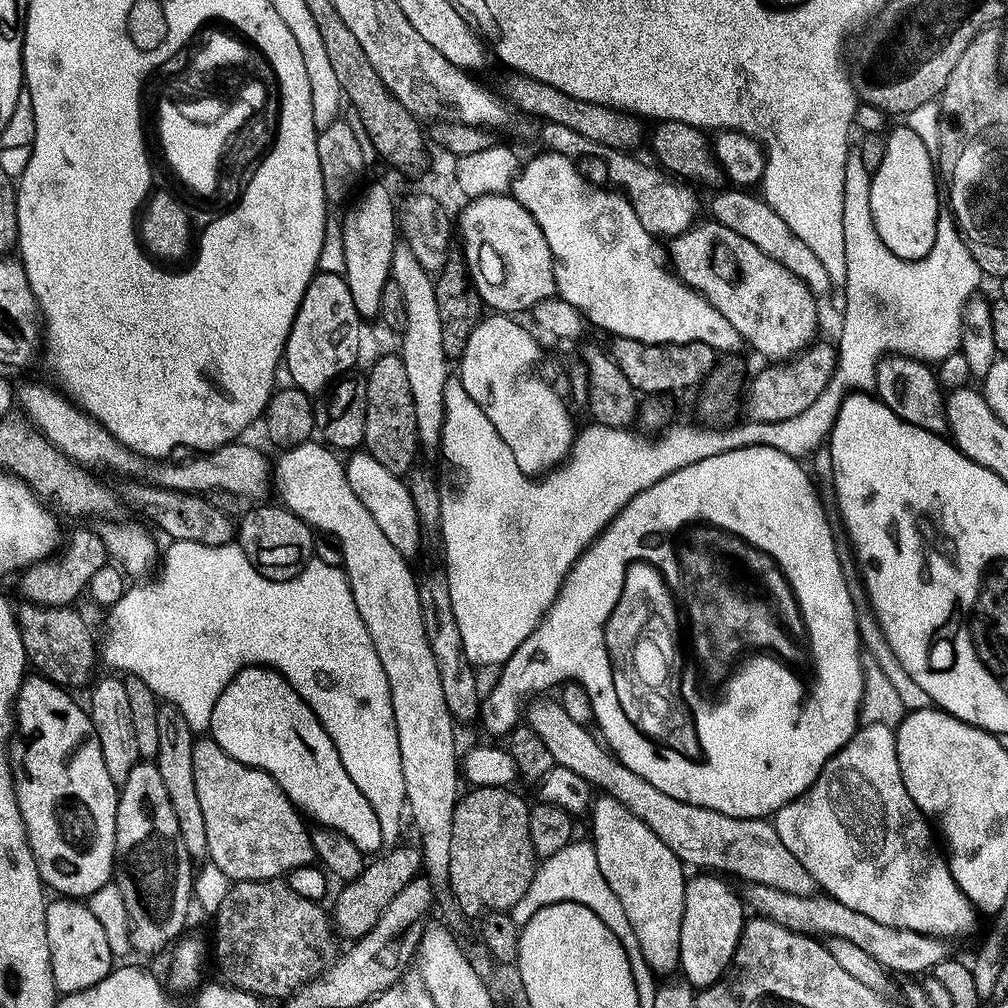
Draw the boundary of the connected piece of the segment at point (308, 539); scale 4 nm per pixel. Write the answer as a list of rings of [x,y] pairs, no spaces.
[[[264,508],[261,512],[248,512],[240,520],[238,543],[246,558],[269,580],[286,580],[297,576],[313,559],[313,529],[294,513],[280,508]]]

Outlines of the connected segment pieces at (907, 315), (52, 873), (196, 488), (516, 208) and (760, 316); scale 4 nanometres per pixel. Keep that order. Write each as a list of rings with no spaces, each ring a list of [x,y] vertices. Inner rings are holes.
[[[858,148],[851,149],[847,158],[846,178],[843,179],[843,237],[846,243],[847,282],[842,292],[846,298],[844,304],[844,320],[842,332],[838,339],[838,366],[831,382],[820,394],[818,400],[804,410],[801,415],[780,421],[743,421],[744,424],[712,430],[710,426],[678,426],[671,425],[658,437],[650,437],[632,430],[602,425],[591,421],[588,426],[579,429],[574,444],[636,444],[636,491],[649,488],[670,473],[685,469],[686,466],[700,462],[704,458],[716,457],[718,454],[732,449],[748,448],[750,445],[770,446],[782,450],[788,456],[804,458],[804,455],[815,453],[831,435],[833,422],[836,421],[841,403],[856,389],[870,390],[876,385],[878,364],[886,355],[898,353],[922,363],[939,364],[950,354],[959,351],[962,343],[964,307],[977,291],[982,273],[976,258],[970,254],[963,235],[955,223],[941,222],[936,226],[936,241],[932,247],[932,255],[923,260],[903,260],[882,242],[873,222],[873,210],[870,208],[871,171],[862,162]]]
[[[39,674],[29,675],[22,682],[20,692],[16,695],[14,705],[14,728],[24,741],[20,744],[20,761],[14,764],[14,779],[16,782],[16,801],[19,802],[20,813],[24,819],[24,829],[28,831],[28,844],[36,855],[36,869],[40,871],[41,881],[49,889],[52,888],[64,898],[87,898],[95,894],[102,886],[106,886],[114,876],[116,859],[116,802],[118,799],[118,785],[112,781],[110,774],[106,774],[106,762],[102,758],[102,746],[96,737],[92,725],[92,717],[83,707],[80,708],[72,701],[73,693],[60,687],[53,680]]]
[[[240,443],[226,444],[222,448],[217,448],[215,452],[189,455],[192,457],[182,461],[181,464],[168,464],[156,478],[157,483],[164,488],[179,492],[211,494],[210,492],[224,491],[256,500],[268,486],[270,488],[269,481],[268,484],[264,481],[270,476],[270,460],[268,462],[258,449]]]
[[[511,194],[505,195],[486,195],[469,199],[466,206],[460,212],[460,224],[458,220],[458,236],[464,239],[464,252],[462,251],[462,259],[470,273],[472,287],[476,289],[477,295],[487,307],[496,314],[520,314],[516,312],[527,313],[536,303],[542,302],[543,299],[550,299],[557,295],[556,290],[556,261],[552,258],[552,251],[546,242],[546,234],[542,234],[542,230],[538,226],[538,222],[530,214],[530,210],[526,210],[526,206],[519,204],[515,196]]]
[[[693,223],[681,236],[671,237],[671,267],[688,287],[709,300],[738,330],[741,341],[761,352],[765,361],[791,361],[817,339],[817,297],[804,281],[764,254],[750,239],[720,223],[709,223]]]

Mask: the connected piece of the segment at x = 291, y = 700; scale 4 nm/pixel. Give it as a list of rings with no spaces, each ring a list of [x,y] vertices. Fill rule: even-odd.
[[[263,666],[242,669],[229,682],[226,690],[218,694],[218,702],[214,702],[214,710],[210,714],[208,732],[210,738],[218,742],[218,746],[222,746],[226,754],[230,754],[230,758],[238,758],[238,762],[251,768],[261,768],[263,772],[270,774],[270,778],[274,778],[274,782],[282,786],[297,809],[305,817],[313,816],[320,823],[317,825],[350,838],[356,849],[365,854],[379,853],[385,847],[382,826],[378,826],[378,814],[374,814],[370,802],[366,802],[362,790],[358,790],[356,781],[350,778],[346,766],[342,766],[342,758],[338,758],[334,742],[330,734],[326,734],[314,710],[310,710],[308,703],[296,693],[294,686],[290,686],[281,672]]]

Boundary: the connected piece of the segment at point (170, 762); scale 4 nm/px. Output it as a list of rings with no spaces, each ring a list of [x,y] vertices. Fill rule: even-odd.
[[[167,702],[161,703],[158,707],[158,754],[154,757],[154,762],[158,766],[158,774],[162,774],[166,794],[170,794],[170,806],[174,806],[174,818],[178,818],[182,842],[193,861],[200,862],[200,859],[203,861],[208,855],[208,842],[206,818],[202,818],[202,806],[198,802],[198,790],[194,786],[196,741],[192,727],[186,722],[186,718],[182,718],[182,710]]]

